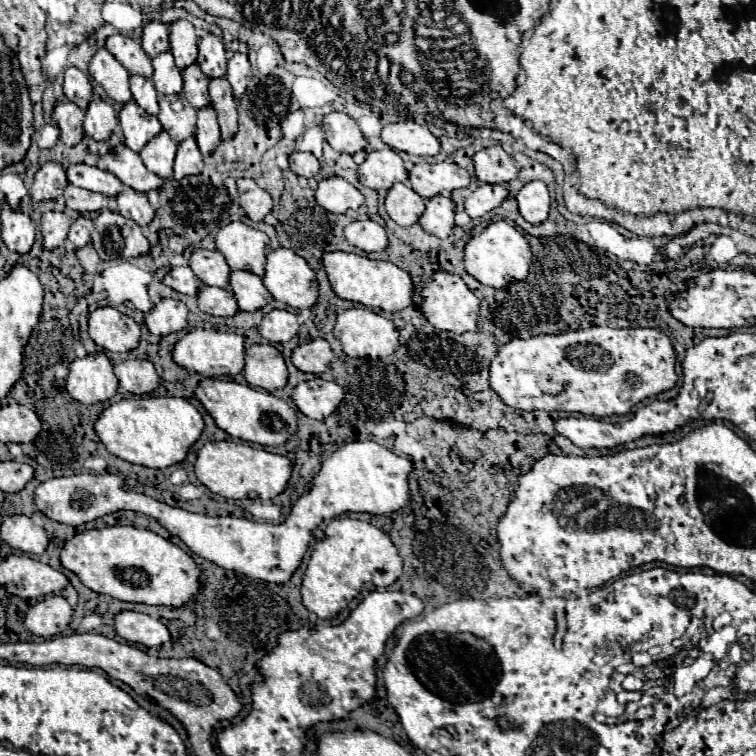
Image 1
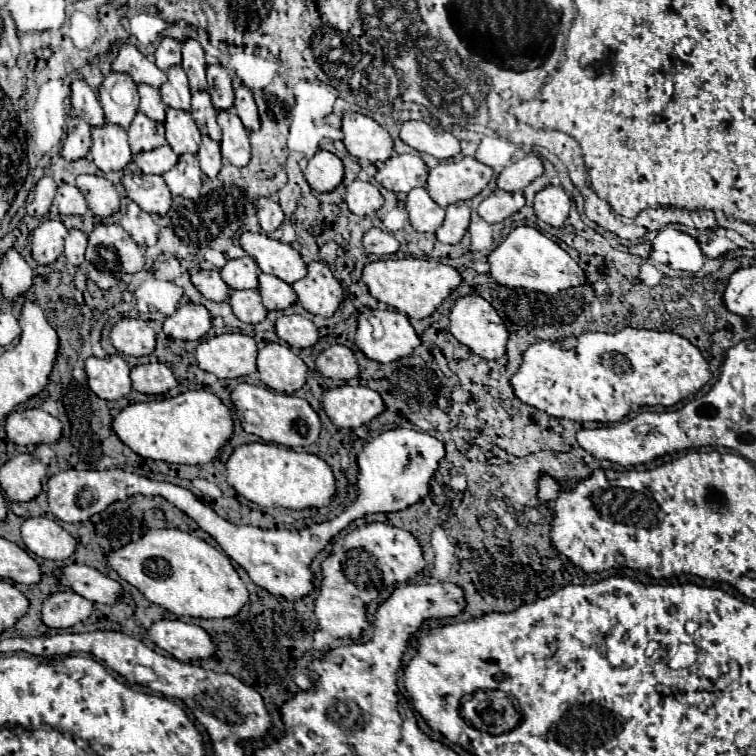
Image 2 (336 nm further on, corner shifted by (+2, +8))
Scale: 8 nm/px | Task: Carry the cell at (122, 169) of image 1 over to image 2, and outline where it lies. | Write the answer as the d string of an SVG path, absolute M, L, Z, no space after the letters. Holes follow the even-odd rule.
M124 174L122 186L130 200L134 200L144 212L164 216L172 206L172 194L162 176L150 174Z

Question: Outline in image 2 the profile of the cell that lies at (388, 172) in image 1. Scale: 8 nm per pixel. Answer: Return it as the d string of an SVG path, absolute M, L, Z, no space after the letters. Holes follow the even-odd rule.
M394 154L380 166L376 180L390 192L408 194L412 188L426 186L428 166L422 162L420 156Z

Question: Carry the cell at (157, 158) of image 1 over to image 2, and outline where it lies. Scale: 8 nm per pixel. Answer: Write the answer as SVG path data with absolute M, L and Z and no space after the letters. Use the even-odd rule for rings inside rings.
M164 144L164 146L160 146L160 148L150 150L150 152L136 154L136 156L134 156L134 162L136 162L136 166L138 166L144 174L158 174L158 176L162 176L164 172L168 172L170 168L176 166L178 156L172 152L172 148L170 148L168 144Z

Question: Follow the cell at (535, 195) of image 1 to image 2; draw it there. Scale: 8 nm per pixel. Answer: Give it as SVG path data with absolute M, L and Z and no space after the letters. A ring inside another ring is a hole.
M546 186L534 198L534 210L540 220L558 228L568 220L570 198L560 186Z

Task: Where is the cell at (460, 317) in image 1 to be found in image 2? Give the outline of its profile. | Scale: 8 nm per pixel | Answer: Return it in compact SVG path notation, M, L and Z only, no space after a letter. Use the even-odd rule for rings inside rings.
M478 294L464 296L454 304L454 308L450 310L450 332L454 334L454 338L460 344L468 346L480 358L498 360L506 354L506 344L508 344L510 332L508 332L504 320L500 318L500 314L496 312L496 308Z

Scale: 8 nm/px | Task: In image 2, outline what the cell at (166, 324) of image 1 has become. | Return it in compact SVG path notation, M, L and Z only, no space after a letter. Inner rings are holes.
M184 304L164 322L164 332L176 340L200 340L212 328L212 316L202 304Z

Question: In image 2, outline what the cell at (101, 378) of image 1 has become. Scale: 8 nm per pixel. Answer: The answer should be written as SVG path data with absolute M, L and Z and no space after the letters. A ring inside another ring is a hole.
M120 356L88 358L86 374L90 390L104 400L120 400L132 390L130 366Z

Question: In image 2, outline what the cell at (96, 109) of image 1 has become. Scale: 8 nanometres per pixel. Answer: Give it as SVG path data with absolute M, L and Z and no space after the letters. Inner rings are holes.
M104 124L100 128L92 128L92 158L94 164L106 174L106 172L118 172L124 170L130 160L132 152L128 146L126 130L116 124Z

